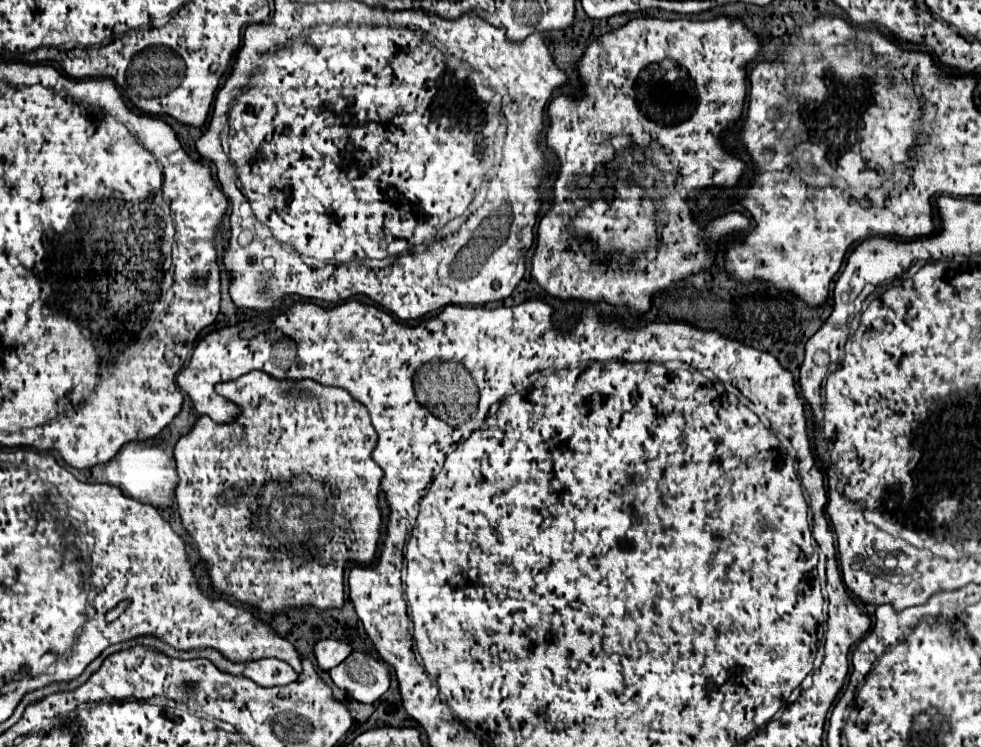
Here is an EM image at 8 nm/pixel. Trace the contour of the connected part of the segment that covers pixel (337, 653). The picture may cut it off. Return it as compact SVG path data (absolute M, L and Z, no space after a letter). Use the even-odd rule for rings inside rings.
M324 639L324 641L316 643L314 651L316 651L318 667L322 671L328 671L334 665L340 665L352 653L352 647L344 641L338 641L338 639Z

